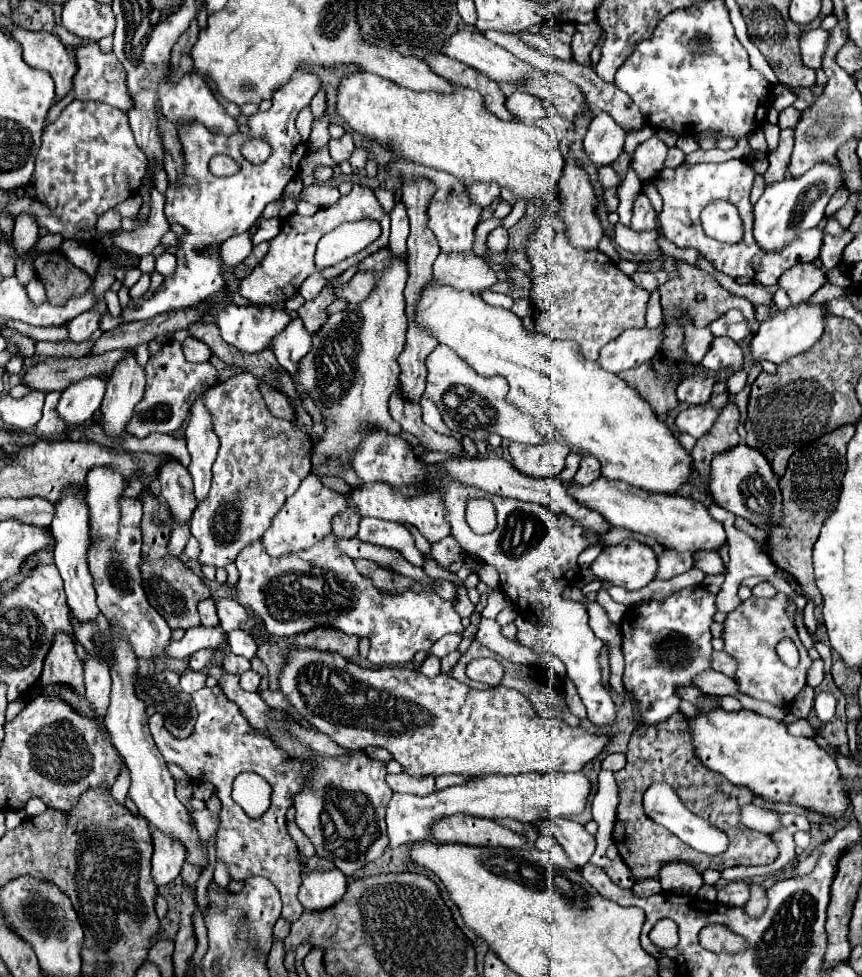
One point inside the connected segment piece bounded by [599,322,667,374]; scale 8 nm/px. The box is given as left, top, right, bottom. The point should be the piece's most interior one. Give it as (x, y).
(637, 346)

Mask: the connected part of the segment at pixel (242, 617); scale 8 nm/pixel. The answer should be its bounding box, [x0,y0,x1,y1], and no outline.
[217,598,259,632]

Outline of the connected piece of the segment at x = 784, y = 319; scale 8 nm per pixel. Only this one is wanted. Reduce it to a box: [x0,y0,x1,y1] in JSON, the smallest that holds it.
[749,304,825,364]

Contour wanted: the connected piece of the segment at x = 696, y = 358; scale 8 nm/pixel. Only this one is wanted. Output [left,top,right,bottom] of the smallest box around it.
[683,328,713,364]

